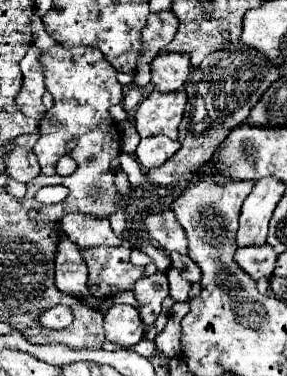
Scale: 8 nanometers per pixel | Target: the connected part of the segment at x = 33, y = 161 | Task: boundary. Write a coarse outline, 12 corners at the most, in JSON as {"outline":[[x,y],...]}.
{"outline":[[12,147],[6,175],[20,183],[38,177],[34,151]]}

